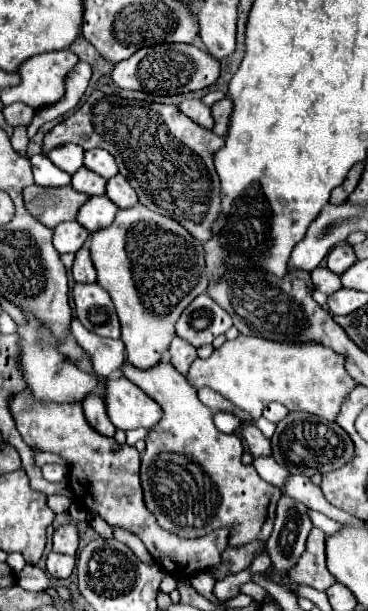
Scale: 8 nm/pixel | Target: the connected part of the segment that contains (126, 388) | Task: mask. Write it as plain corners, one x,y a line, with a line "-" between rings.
124,376
106,382
104,404
110,422
124,432
140,426
152,428
162,418
158,404

